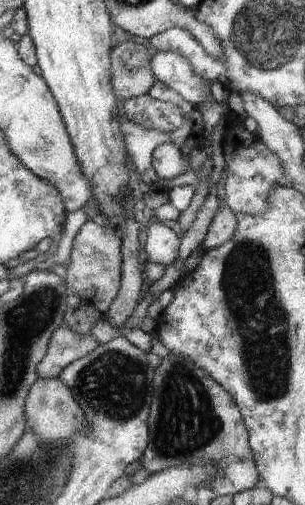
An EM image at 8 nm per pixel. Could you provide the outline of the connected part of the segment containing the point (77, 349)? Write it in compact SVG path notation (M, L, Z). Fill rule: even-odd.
M61 325L53 332L45 356L37 365L37 376L47 380L57 380L61 371L75 360L97 348L93 335L81 336L69 326Z

